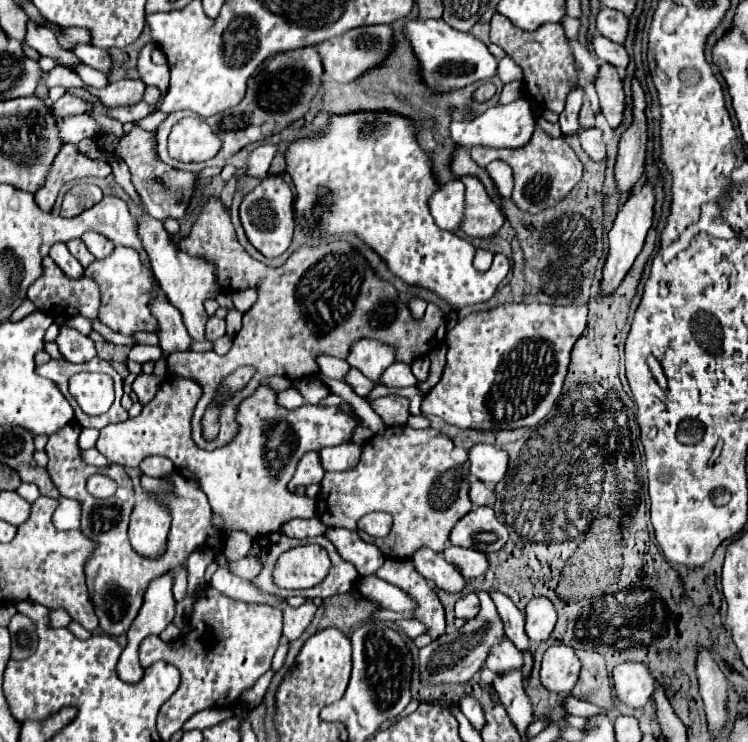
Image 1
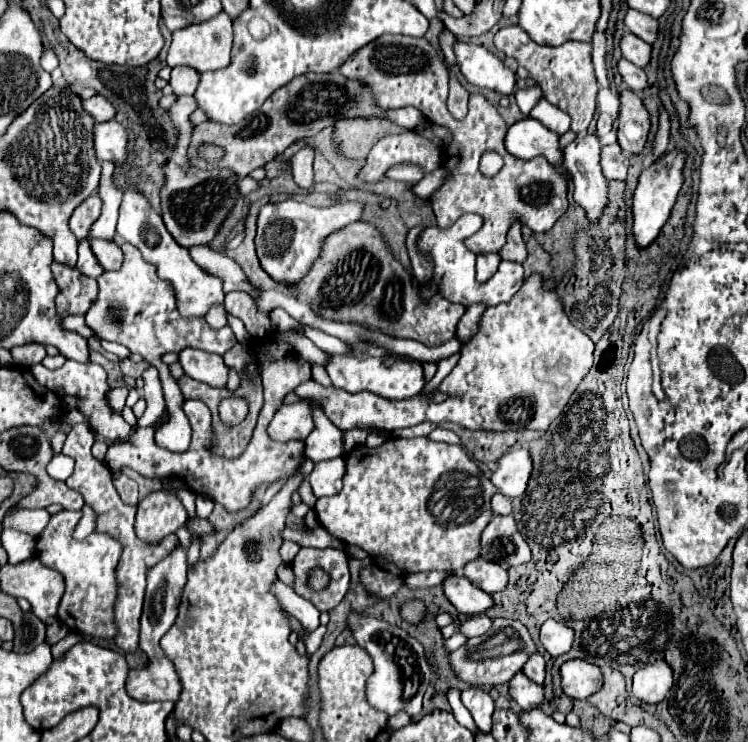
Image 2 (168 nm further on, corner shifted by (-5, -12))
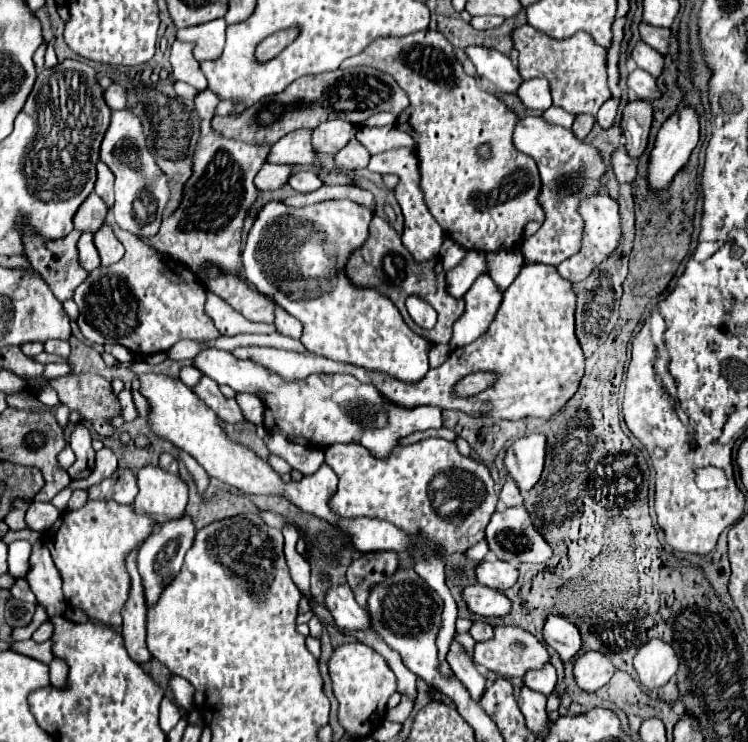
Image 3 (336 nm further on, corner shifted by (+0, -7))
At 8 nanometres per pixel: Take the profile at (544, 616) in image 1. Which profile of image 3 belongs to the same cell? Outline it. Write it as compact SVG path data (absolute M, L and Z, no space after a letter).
M558 615L546 617L542 637L544 637L546 645L556 649L556 653L560 655L562 661L568 661L570 657L574 657L582 645L578 627L570 621L566 621L564 617L558 617Z

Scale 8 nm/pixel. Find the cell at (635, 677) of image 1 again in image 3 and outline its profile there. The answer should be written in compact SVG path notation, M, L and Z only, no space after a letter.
M652 639L644 647L640 647L640 651L636 653L634 669L638 673L640 683L646 689L654 691L666 685L670 677L676 673L678 657L668 643L660 639Z

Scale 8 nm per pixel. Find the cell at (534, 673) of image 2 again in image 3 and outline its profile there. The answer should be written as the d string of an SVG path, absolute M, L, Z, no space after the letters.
M546 663L546 667L526 671L524 685L534 689L534 691L540 691L544 695L550 695L554 691L554 685L556 685L556 669L550 663Z

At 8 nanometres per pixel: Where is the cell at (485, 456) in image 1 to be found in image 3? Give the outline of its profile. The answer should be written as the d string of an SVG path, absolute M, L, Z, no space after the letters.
M542 433L526 435L510 445L504 457L504 467L508 475L518 483L520 491L528 491L540 479L544 467L544 447L546 437Z

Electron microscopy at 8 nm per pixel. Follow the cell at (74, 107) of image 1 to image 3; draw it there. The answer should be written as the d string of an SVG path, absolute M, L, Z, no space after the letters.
M110 85L106 91L104 91L104 99L106 99L106 105L116 111L116 109L124 109L126 107L126 91L124 87L120 85Z

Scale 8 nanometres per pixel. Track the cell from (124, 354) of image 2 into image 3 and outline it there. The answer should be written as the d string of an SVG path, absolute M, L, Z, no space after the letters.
M105 343L103 347L105 352L110 353L119 362L128 362L134 358L133 353L119 343Z

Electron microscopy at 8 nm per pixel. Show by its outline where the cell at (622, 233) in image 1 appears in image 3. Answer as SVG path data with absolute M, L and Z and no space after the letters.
M682 109L680 113L674 113L662 125L662 129L656 135L654 149L650 151L650 159L648 159L648 187L652 191L666 189L674 181L676 173L688 163L688 157L698 143L698 129L700 129L698 127L698 115L692 109Z

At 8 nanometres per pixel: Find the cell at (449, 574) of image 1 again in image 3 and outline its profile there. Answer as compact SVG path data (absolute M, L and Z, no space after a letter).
M480 583L466 585L462 589L462 599L472 613L478 613L482 617L500 617L510 611L510 599L506 599L504 593Z

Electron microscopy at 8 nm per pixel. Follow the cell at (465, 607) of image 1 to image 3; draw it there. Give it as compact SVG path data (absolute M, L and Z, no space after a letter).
M474 621L470 627L470 635L474 637L474 641L488 641L492 639L492 625L486 621Z

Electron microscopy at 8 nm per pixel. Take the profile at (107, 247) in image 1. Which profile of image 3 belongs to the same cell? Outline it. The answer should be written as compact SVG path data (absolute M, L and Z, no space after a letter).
M104 223L96 233L94 233L94 245L100 253L100 259L102 259L102 265L114 265L122 259L124 255L124 247L122 243L114 237L112 233L112 227L108 223Z

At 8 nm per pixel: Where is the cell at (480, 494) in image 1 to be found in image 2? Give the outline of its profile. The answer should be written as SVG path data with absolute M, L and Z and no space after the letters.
M497 492L491 500L491 508L493 508L493 514L511 514L511 500Z

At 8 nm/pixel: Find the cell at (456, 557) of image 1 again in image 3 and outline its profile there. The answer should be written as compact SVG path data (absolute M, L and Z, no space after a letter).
M482 561L476 567L476 579L480 585L504 591L518 579L518 569L506 561Z

